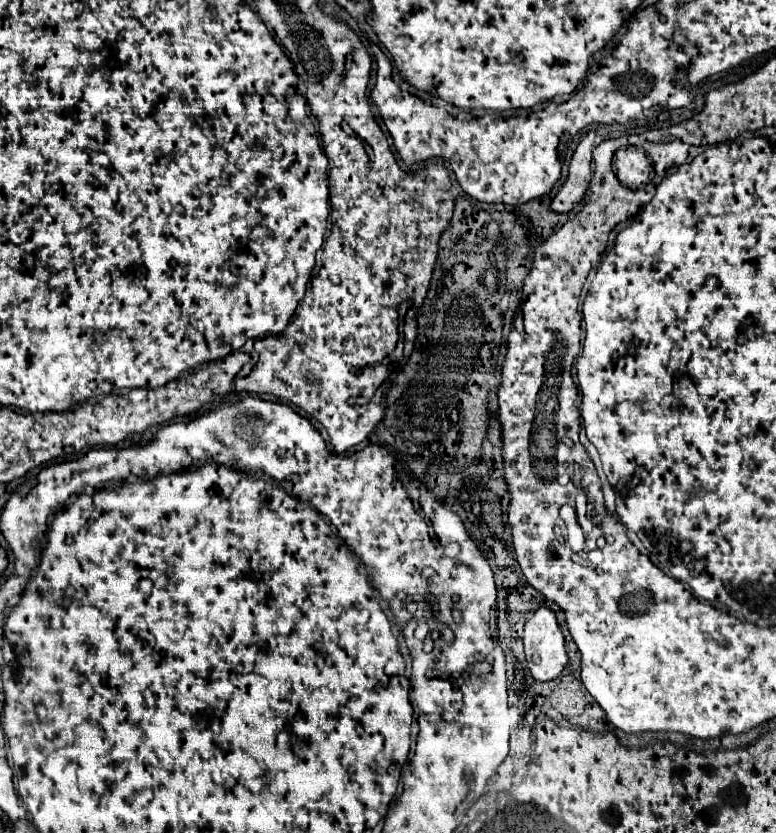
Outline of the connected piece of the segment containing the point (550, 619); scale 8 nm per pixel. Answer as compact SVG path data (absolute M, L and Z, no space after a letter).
M545 606L527 620L523 644L529 672L539 682L555 680L569 664L565 636L561 632L557 616Z

